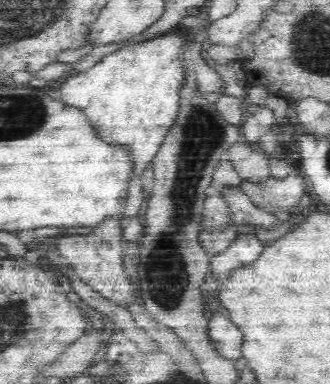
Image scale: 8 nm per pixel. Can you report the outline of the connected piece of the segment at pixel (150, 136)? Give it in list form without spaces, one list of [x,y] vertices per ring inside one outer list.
[[[162,34],[160,37],[126,46],[121,50],[104,56],[94,66],[84,71],[67,74],[67,80],[60,85],[55,97],[66,106],[80,108],[90,126],[94,128],[96,136],[112,146],[118,146],[130,154],[132,160],[132,174],[140,174],[148,162],[154,158],[162,138],[166,136],[168,126],[177,114],[179,106],[178,88],[183,84],[185,70],[181,62],[181,45],[183,39],[179,35]]]

